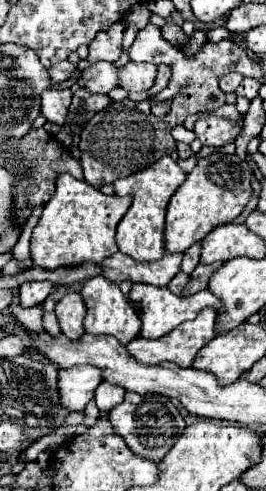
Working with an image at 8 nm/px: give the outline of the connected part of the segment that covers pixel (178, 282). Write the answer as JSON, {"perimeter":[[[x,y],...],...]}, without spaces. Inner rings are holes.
{"perimeter":[[[178,273],[170,283],[168,283],[168,289],[172,291],[172,293],[176,293],[176,295],[180,295],[180,291],[184,291],[184,287],[186,287],[186,283],[188,283],[188,275],[186,273]]]}

